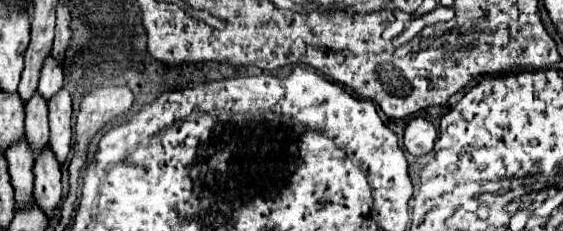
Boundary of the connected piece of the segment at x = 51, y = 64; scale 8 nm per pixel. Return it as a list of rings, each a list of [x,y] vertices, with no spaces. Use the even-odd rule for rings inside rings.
[[[49,55],[45,61],[45,67],[41,71],[41,81],[39,81],[39,95],[49,101],[59,89],[63,87],[63,69],[57,65],[57,61]]]

